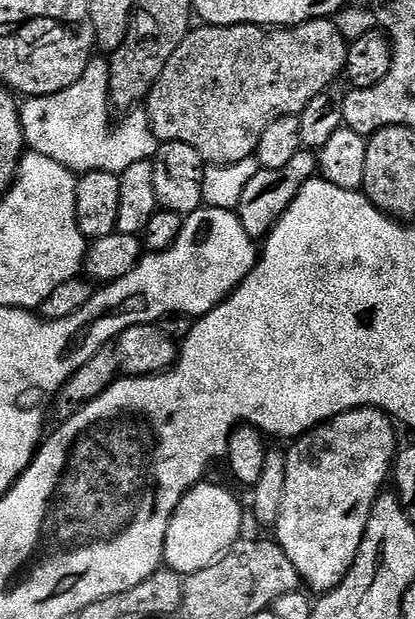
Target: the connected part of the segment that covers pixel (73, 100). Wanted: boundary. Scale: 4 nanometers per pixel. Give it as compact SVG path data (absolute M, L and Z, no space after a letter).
M94 58L82 70L82 78L74 82L74 86L66 86L58 94L45 96L30 96L20 104L20 121L24 131L25 145L38 154L46 154L54 162L66 166L71 172L83 174L85 172L125 172L134 162L151 160L156 154L158 141L154 130L148 121L147 111L132 110L127 113L125 120L120 120L112 128L112 115L114 109L108 99L110 90L110 74L108 73L108 60Z

